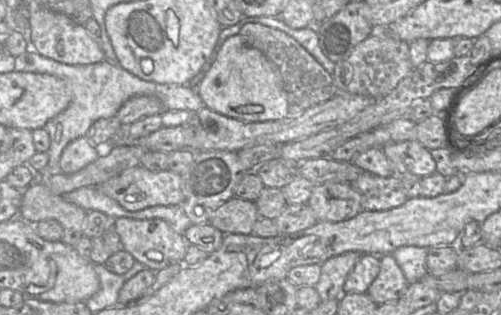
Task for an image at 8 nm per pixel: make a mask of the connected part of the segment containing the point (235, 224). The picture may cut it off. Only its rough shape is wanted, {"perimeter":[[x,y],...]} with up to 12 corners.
{"perimeter":[[233,197],[208,223],[224,234],[252,234],[255,202]]}

